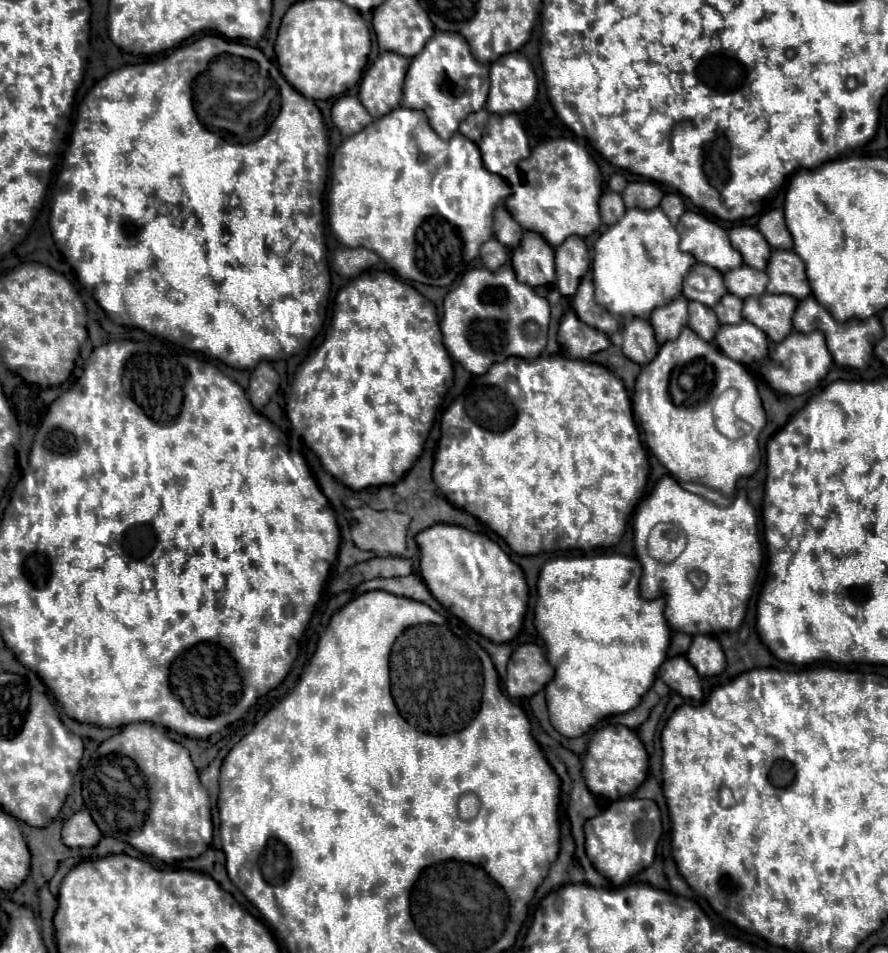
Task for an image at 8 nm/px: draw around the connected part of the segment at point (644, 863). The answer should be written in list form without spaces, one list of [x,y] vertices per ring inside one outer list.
[[[621,798],[613,802],[605,812],[585,822],[585,848],[587,856],[605,878],[615,886],[629,882],[635,874],[651,866],[655,858],[655,846],[661,836],[659,808],[651,800]]]

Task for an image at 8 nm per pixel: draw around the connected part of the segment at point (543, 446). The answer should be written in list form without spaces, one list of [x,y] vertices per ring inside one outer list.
[[[563,354],[555,356],[541,356],[533,362],[527,362],[523,358],[511,356],[505,362],[493,364],[491,370],[483,376],[473,376],[465,392],[445,410],[441,418],[441,440],[439,450],[435,454],[435,472],[433,482],[443,492],[443,496],[457,508],[463,508],[465,512],[479,518],[483,524],[487,524],[493,532],[497,532],[513,552],[517,554],[541,554],[541,552],[557,552],[557,550],[591,550],[601,546],[613,546],[621,540],[627,516],[633,512],[637,502],[641,500],[649,476],[649,462],[647,452],[641,444],[639,430],[633,420],[633,408],[631,398],[623,386],[623,382],[605,366],[585,362],[585,360],[573,360]]]

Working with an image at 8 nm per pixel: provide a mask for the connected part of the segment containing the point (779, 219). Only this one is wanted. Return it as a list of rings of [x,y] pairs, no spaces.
[[[771,210],[761,216],[757,228],[763,232],[767,242],[777,248],[777,250],[793,250],[793,240],[791,232],[787,232],[785,220],[783,220],[783,210]]]

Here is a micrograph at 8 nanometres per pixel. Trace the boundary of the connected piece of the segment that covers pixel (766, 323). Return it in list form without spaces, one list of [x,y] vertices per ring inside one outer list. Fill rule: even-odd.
[[[763,294],[759,298],[747,298],[743,306],[743,318],[759,326],[773,342],[787,338],[791,328],[791,318],[797,308],[793,296],[783,294]]]

